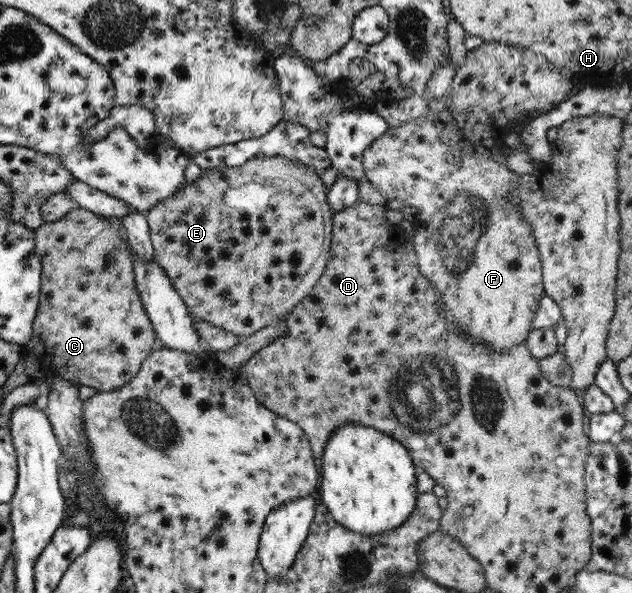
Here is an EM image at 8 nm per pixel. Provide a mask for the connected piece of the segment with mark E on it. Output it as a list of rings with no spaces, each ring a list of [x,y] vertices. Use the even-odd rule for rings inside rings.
[[[252,157],[244,161],[243,165],[228,167],[216,167],[206,169],[200,177],[196,177],[193,183],[186,183],[176,193],[158,201],[156,205],[144,212],[145,221],[149,228],[149,240],[153,249],[153,257],[157,266],[168,278],[172,288],[186,306],[187,312],[194,318],[208,322],[220,330],[232,333],[239,339],[256,334],[266,325],[275,323],[288,315],[306,296],[316,282],[321,278],[324,271],[331,243],[331,218],[332,210],[326,202],[328,188],[322,184],[320,175],[308,165],[302,165],[286,157]]]

